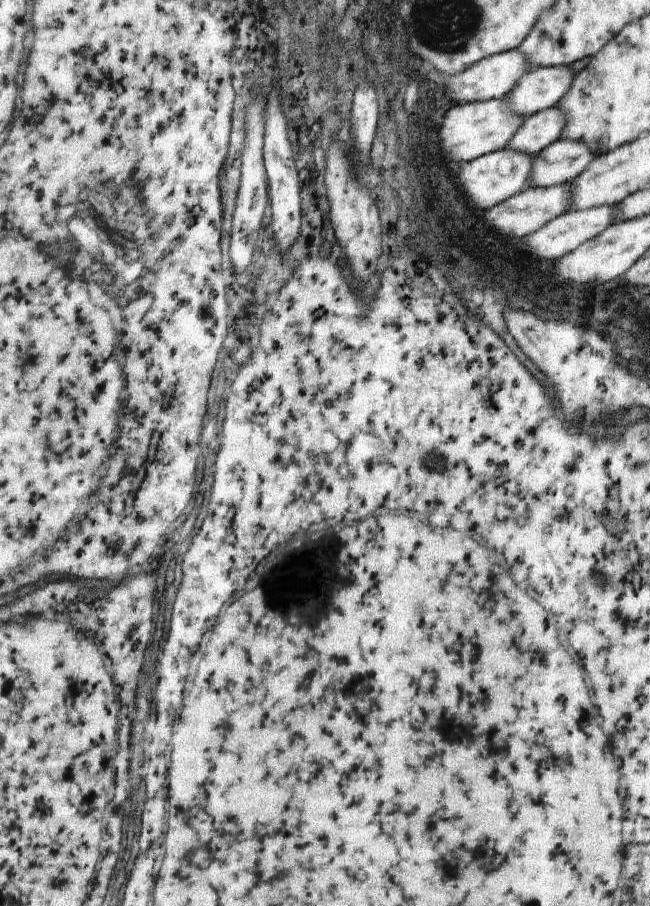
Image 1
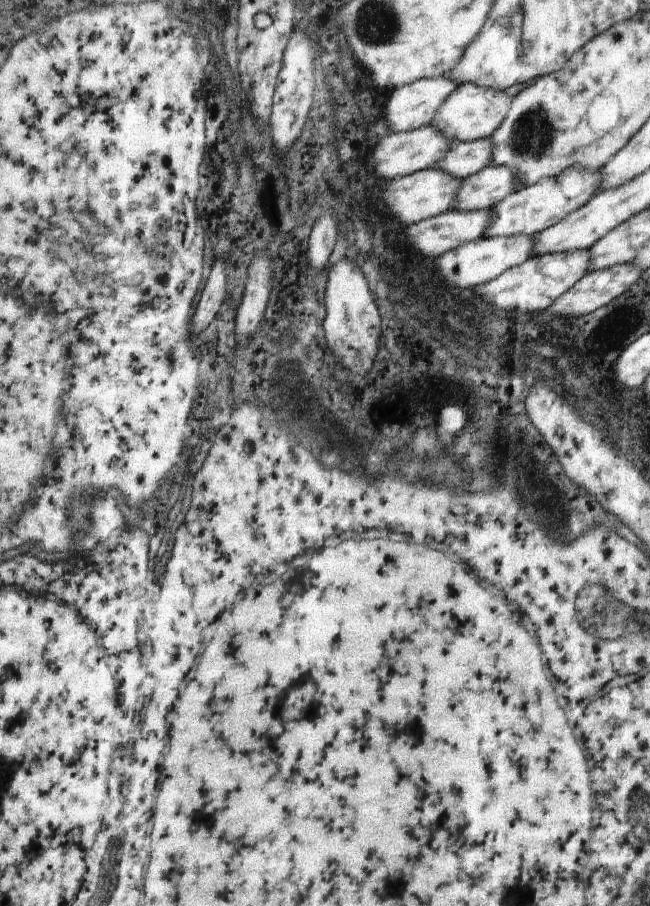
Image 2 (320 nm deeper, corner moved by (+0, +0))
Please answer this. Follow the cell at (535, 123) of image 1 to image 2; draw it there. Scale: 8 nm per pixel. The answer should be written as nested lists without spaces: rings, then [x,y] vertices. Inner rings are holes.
[[[489,138],[467,143],[458,141],[452,144],[434,168],[442,169],[462,181],[491,163],[492,149],[493,143]]]

